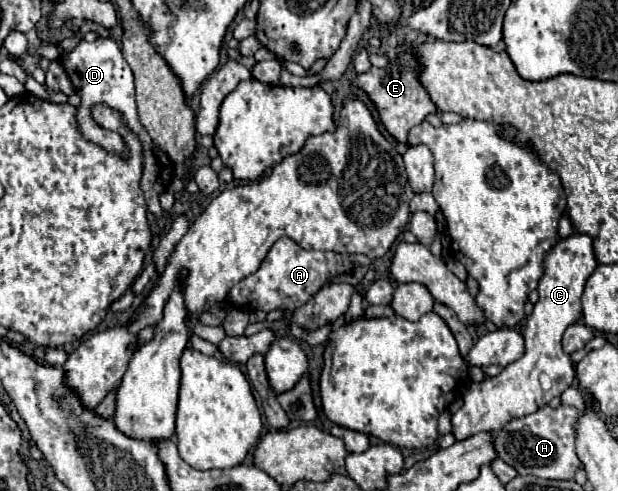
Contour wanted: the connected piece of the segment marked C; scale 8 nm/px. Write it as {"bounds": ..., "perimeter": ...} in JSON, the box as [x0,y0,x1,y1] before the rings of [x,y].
{"bounds":[451,234,597,440],"perimeter":[[[573,234],[565,240],[559,240],[553,250],[547,254],[545,258],[545,274],[539,280],[539,300],[533,308],[533,314],[527,318],[525,330],[523,330],[523,338],[525,338],[525,354],[511,362],[509,366],[503,368],[503,372],[499,376],[493,378],[485,378],[479,384],[471,384],[467,388],[467,392],[463,394],[463,406],[451,416],[451,424],[453,424],[453,436],[455,440],[467,440],[471,438],[471,434],[479,434],[479,432],[495,432],[501,430],[507,422],[511,422],[511,418],[523,418],[523,414],[531,414],[535,410],[539,410],[539,406],[545,406],[551,402],[551,398],[561,396],[561,392],[565,392],[573,380],[575,380],[575,366],[571,362],[571,358],[563,352],[563,332],[565,328],[569,328],[571,324],[581,320],[581,296],[583,296],[583,288],[587,278],[595,272],[597,268],[597,260],[593,254],[593,244],[591,238],[585,234]]]}

